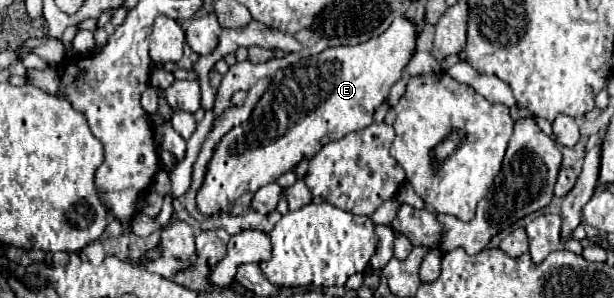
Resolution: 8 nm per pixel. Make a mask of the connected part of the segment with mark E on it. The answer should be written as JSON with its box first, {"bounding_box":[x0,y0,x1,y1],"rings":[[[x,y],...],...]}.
{"bounding_box":[196,17,418,215],"rings":[[[396,17],[392,25],[378,37],[368,39],[366,43],[354,47],[330,47],[316,57],[308,57],[296,65],[280,69],[272,79],[270,89],[262,95],[256,109],[252,111],[252,119],[244,123],[244,127],[234,127],[228,131],[210,165],[204,179],[204,185],[196,197],[198,209],[206,215],[214,213],[232,213],[236,203],[250,207],[252,195],[272,181],[276,181],[282,173],[292,171],[304,157],[316,155],[326,143],[342,139],[352,131],[360,131],[372,123],[374,111],[386,101],[390,87],[400,81],[402,69],[408,65],[412,51],[416,51],[418,29],[408,17]]]}

